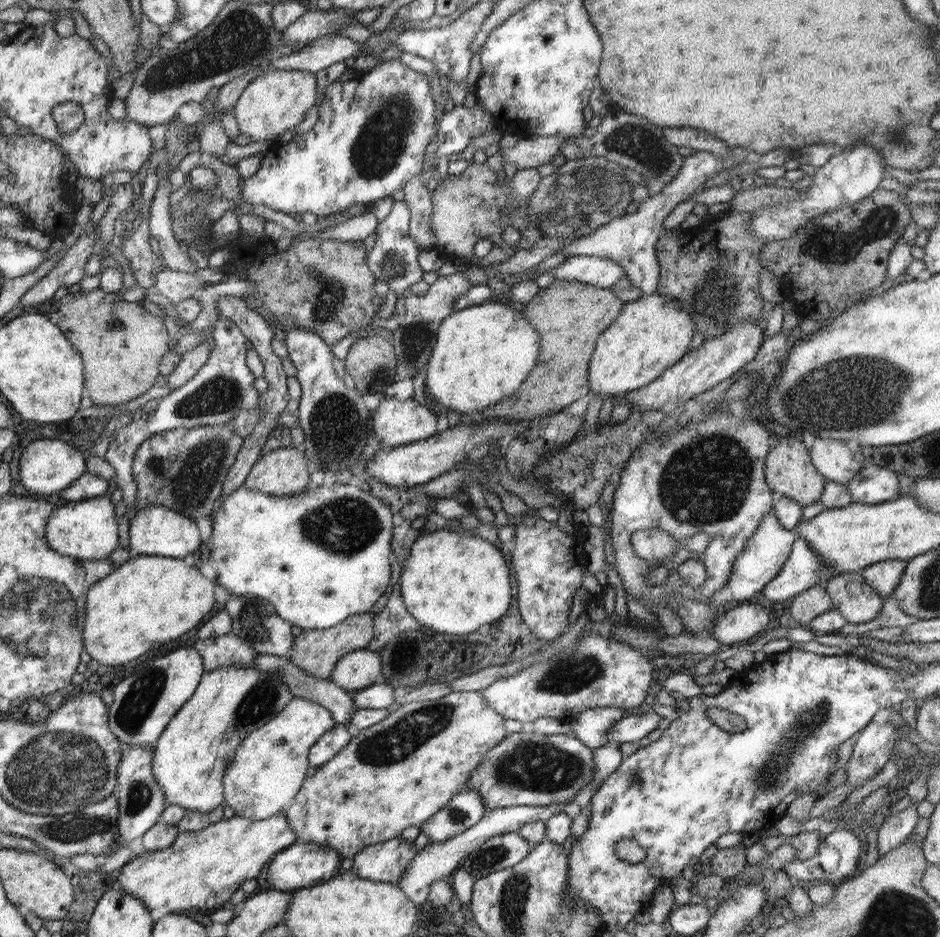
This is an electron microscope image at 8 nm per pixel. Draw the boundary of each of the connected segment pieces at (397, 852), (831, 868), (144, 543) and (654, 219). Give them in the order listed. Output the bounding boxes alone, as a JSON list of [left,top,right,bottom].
[[351,836,421,885],[782,828,860,883],[129,505,202,559],[559,151,724,295]]

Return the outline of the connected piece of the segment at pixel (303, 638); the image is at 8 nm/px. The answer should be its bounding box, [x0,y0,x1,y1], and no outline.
[293,613,374,680]

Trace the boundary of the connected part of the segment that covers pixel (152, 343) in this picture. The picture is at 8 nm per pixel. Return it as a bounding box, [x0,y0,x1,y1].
[58,287,171,405]

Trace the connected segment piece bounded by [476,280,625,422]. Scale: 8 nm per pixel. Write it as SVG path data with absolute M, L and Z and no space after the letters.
M555 280L546 288L540 288L526 305L522 314L540 332L540 358L534 372L518 388L518 392L506 397L492 407L476 414L482 420L503 421L532 420L566 410L568 406L591 394L588 380L588 364L596 346L596 340L620 314L624 301L609 288L600 288L578 281Z

